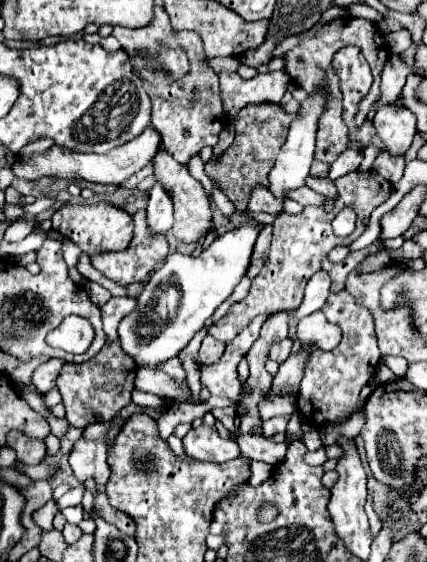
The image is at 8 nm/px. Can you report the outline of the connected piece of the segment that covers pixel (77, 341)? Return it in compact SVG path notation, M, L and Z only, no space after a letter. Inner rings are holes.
M65 316L61 324L47 334L47 344L69 354L79 354L79 350L89 348L93 340L93 328L89 322L79 320L79 316ZM89 326L89 330L85 328Z

